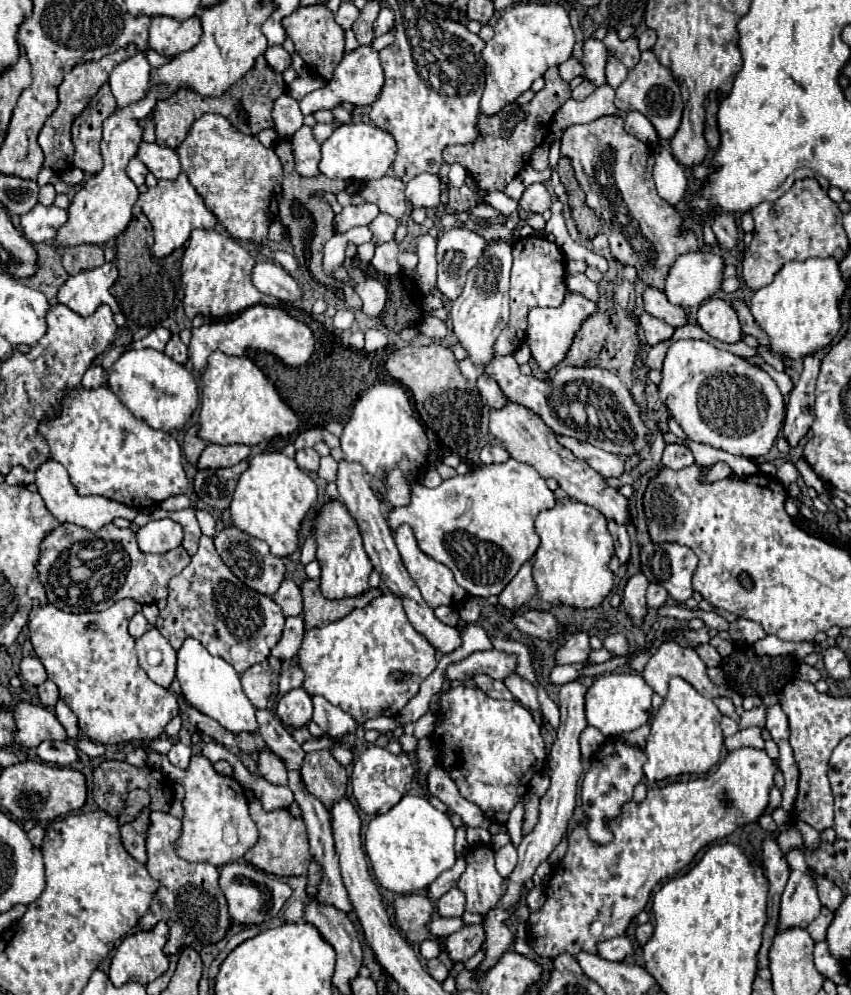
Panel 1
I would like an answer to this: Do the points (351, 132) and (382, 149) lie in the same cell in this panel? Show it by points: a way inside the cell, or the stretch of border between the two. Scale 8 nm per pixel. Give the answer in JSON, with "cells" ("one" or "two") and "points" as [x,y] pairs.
{"cells":"one","points":[[365,143]]}

